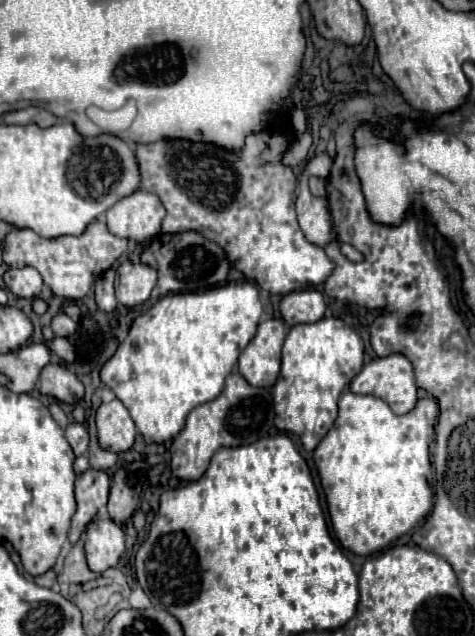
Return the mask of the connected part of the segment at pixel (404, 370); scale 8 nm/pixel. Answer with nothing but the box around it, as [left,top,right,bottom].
[351,354,417,414]

